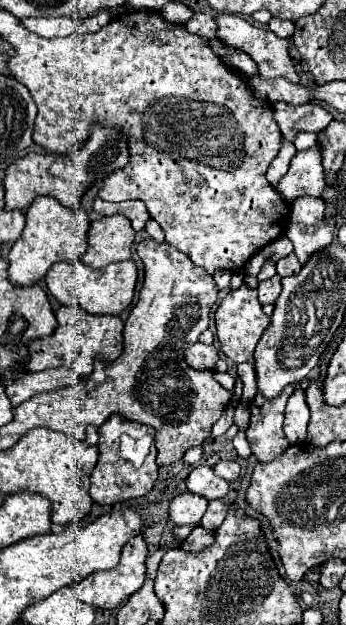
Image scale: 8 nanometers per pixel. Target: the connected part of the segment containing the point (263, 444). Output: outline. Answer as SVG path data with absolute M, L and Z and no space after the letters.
M253 400L259 416L251 416L247 440L259 462L275 460L289 446L289 440L283 432L285 404L287 400Z

